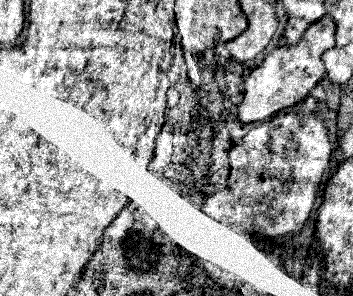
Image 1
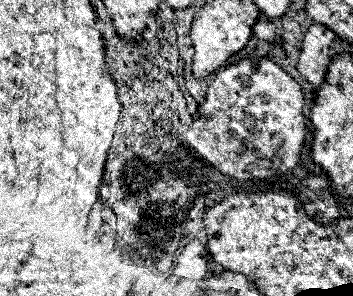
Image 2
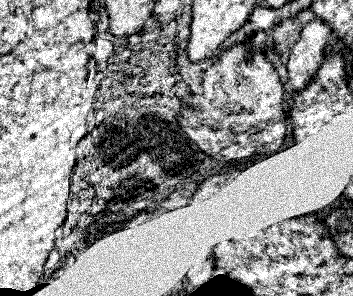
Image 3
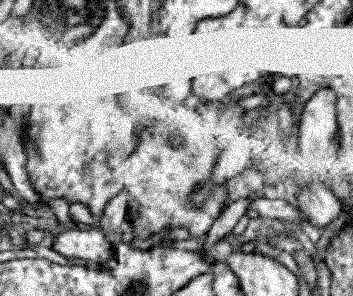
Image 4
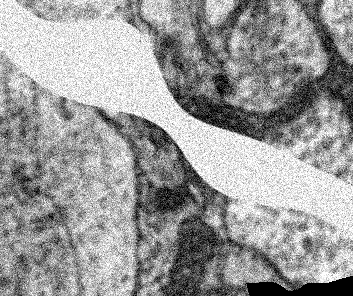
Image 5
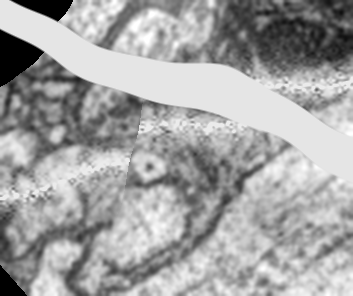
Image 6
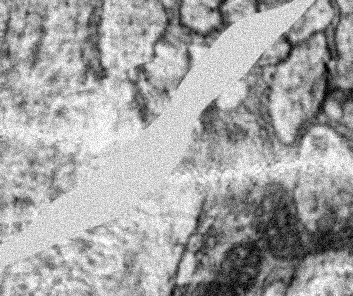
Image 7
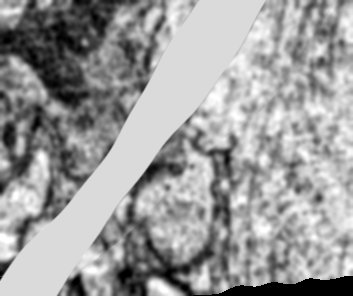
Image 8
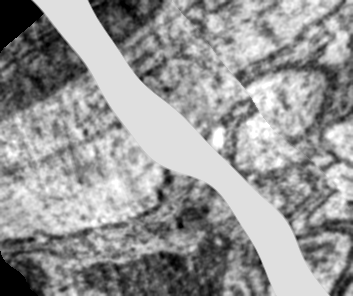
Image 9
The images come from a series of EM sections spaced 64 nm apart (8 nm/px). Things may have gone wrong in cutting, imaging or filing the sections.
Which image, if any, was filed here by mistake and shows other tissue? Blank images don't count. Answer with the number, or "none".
4

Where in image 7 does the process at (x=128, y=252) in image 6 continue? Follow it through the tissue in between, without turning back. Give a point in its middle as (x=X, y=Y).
(x=132, y=14)

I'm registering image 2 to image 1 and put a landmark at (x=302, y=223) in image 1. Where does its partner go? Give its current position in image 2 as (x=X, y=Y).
(x=294, y=158)

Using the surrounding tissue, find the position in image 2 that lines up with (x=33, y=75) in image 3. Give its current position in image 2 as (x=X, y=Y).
(x=40, y=77)

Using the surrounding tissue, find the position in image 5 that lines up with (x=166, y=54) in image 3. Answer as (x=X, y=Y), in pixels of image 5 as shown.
(x=187, y=14)

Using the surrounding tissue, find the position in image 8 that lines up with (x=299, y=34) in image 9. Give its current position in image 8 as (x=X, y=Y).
(x=226, y=252)

